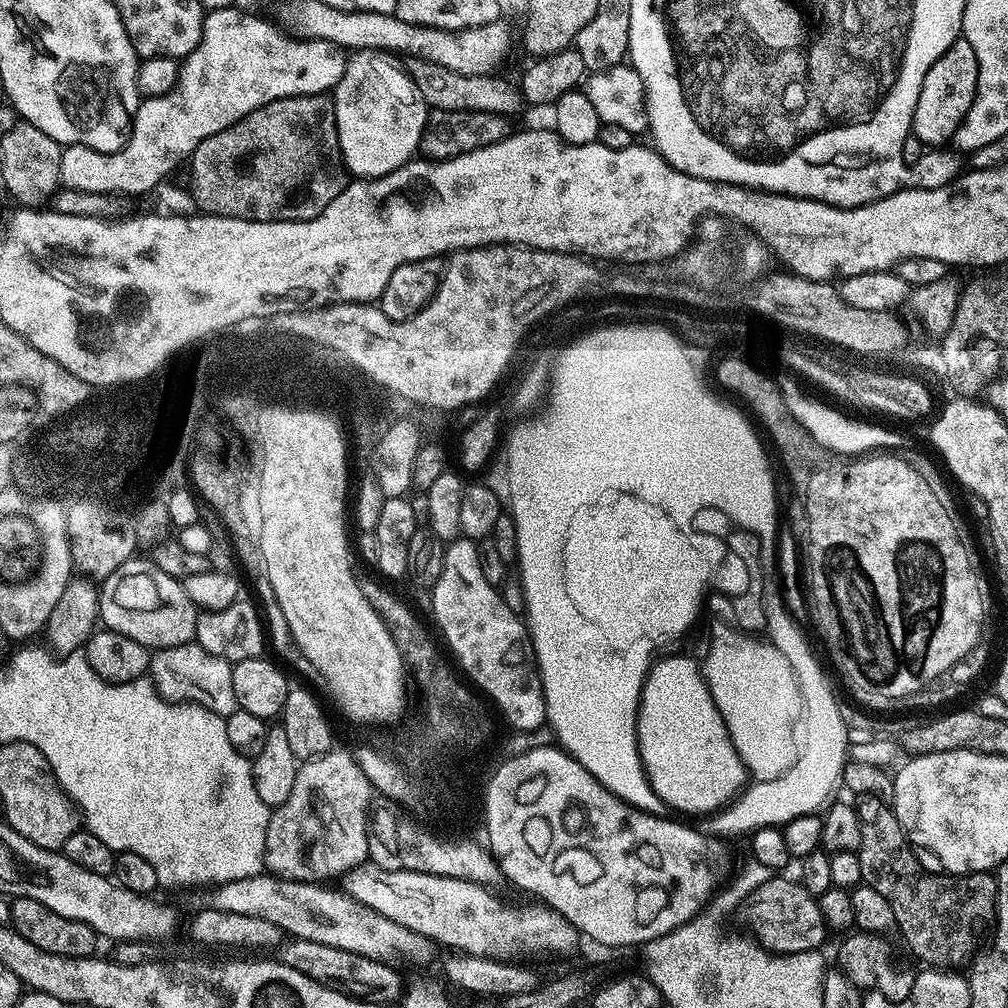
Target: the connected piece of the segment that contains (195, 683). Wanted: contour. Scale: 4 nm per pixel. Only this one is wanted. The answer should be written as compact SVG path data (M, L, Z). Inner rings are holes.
M199 642L153 651L150 656L150 679L155 684L156 691L166 700L197 704L225 718L234 714L238 707L232 665L210 654Z

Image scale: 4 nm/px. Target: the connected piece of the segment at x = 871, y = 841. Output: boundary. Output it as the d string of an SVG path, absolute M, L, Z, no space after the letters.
M884 806L881 812L864 812L860 817L860 825L862 826L862 842L860 843L860 865L862 866L862 881L867 887L878 890L878 894L882 894L882 898L886 898L890 902L890 910L894 910L894 918L896 919L896 928L898 932L904 935L904 940L908 943L908 948L920 960L925 960L925 965L931 966L936 970L960 970L965 967L977 955L976 947L980 944L980 939L996 923L996 877L992 872L967 872L964 876L953 876L945 874L943 871L936 872L920 872L920 860L917 849L913 847L907 836L904 835L903 828L900 827L895 811L891 807Z

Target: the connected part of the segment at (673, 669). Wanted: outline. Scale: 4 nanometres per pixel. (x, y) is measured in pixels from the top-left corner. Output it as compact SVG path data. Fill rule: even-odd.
M687 654L657 659L648 669L640 692L636 741L644 773L667 807L669 804L696 818L696 810L715 814L744 792L740 780L754 772L749 764L742 764L742 758L734 756L736 748L730 748L728 735L696 674L696 664Z

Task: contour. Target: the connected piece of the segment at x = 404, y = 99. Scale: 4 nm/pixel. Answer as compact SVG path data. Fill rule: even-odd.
M361 48L348 56L342 78L334 89L336 105L336 129L340 153L344 155L344 166L356 178L385 176L409 163L417 155L424 125L430 118L430 109L424 103L422 94L412 84L403 67L395 64L387 52L375 52Z

